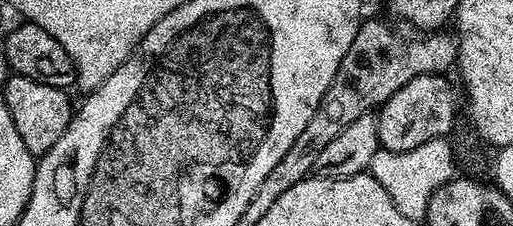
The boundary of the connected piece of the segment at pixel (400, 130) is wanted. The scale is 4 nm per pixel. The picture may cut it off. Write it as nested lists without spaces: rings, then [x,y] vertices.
[[[428,73],[403,83],[391,99],[387,99],[377,110],[377,126],[381,149],[391,153],[411,153],[428,141],[448,138],[457,121],[457,108],[462,108],[463,97],[458,86],[449,82],[448,76]]]

